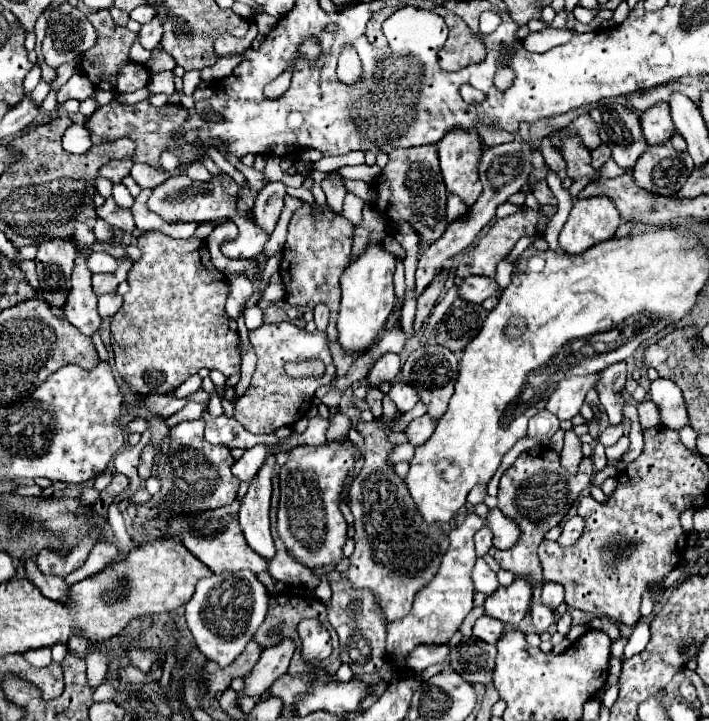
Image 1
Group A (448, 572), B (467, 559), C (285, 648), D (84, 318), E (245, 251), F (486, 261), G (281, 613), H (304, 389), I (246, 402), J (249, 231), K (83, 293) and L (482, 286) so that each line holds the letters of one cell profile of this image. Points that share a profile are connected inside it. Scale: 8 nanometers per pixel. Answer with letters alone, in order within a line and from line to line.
A B
C
D K
E J
F
G
H I
L

